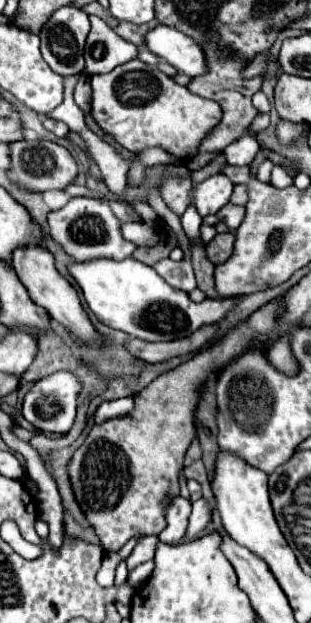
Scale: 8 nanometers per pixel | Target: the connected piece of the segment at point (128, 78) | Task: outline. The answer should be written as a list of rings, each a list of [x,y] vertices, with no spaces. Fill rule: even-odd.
[[[132,60],[126,66],[118,66],[116,70],[108,74],[90,76],[90,84],[94,92],[94,102],[92,102],[92,112],[90,112],[92,120],[102,128],[104,134],[114,138],[116,144],[120,144],[122,148],[130,152],[144,150],[148,146],[166,146],[168,150],[172,150],[172,154],[180,154],[182,160],[190,160],[192,156],[198,154],[196,150],[200,148],[202,140],[222,120],[222,108],[218,102],[192,94],[186,86],[176,84],[170,76],[160,72],[156,66],[152,66],[150,70],[148,64],[140,60]]]

